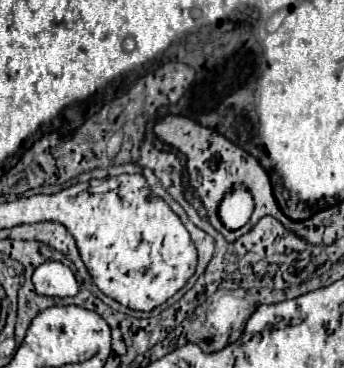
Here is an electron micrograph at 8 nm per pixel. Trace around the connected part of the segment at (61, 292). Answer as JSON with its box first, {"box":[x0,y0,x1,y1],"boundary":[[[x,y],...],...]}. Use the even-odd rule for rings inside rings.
{"box":[34,262,78,298],"boundary":[[[44,262],[34,270],[34,288],[40,296],[66,298],[78,294],[78,282],[72,270],[60,262]]]}

